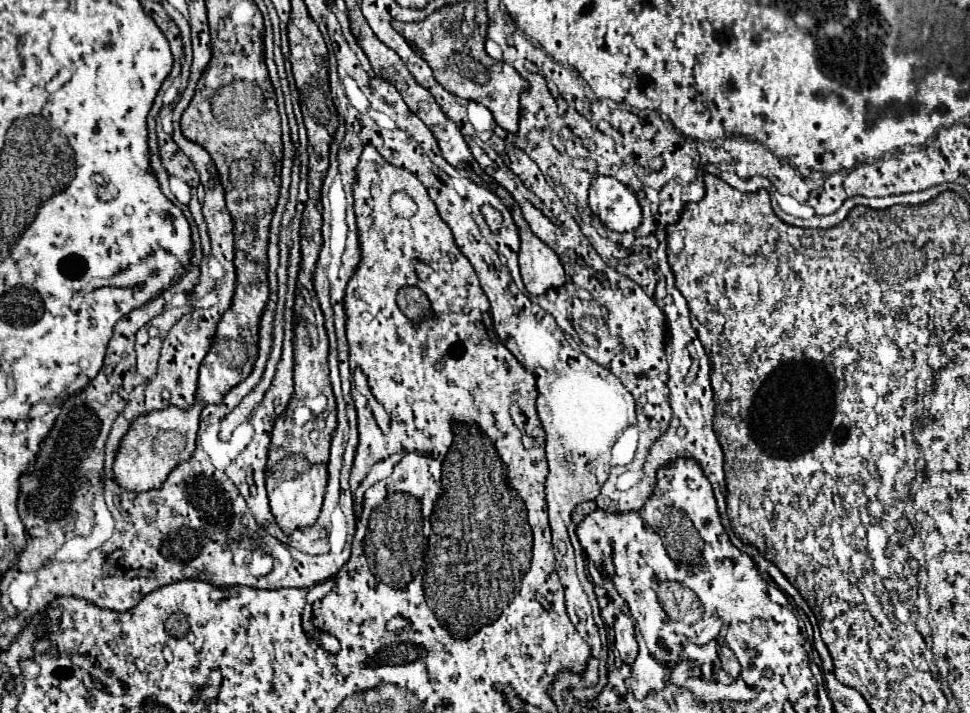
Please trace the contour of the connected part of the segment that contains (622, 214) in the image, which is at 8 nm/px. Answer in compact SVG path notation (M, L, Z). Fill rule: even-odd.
M593 177L589 207L611 231L633 231L641 223L641 207L635 193L613 177Z

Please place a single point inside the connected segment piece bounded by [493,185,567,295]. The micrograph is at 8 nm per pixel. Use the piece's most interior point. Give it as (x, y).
(541, 269)

